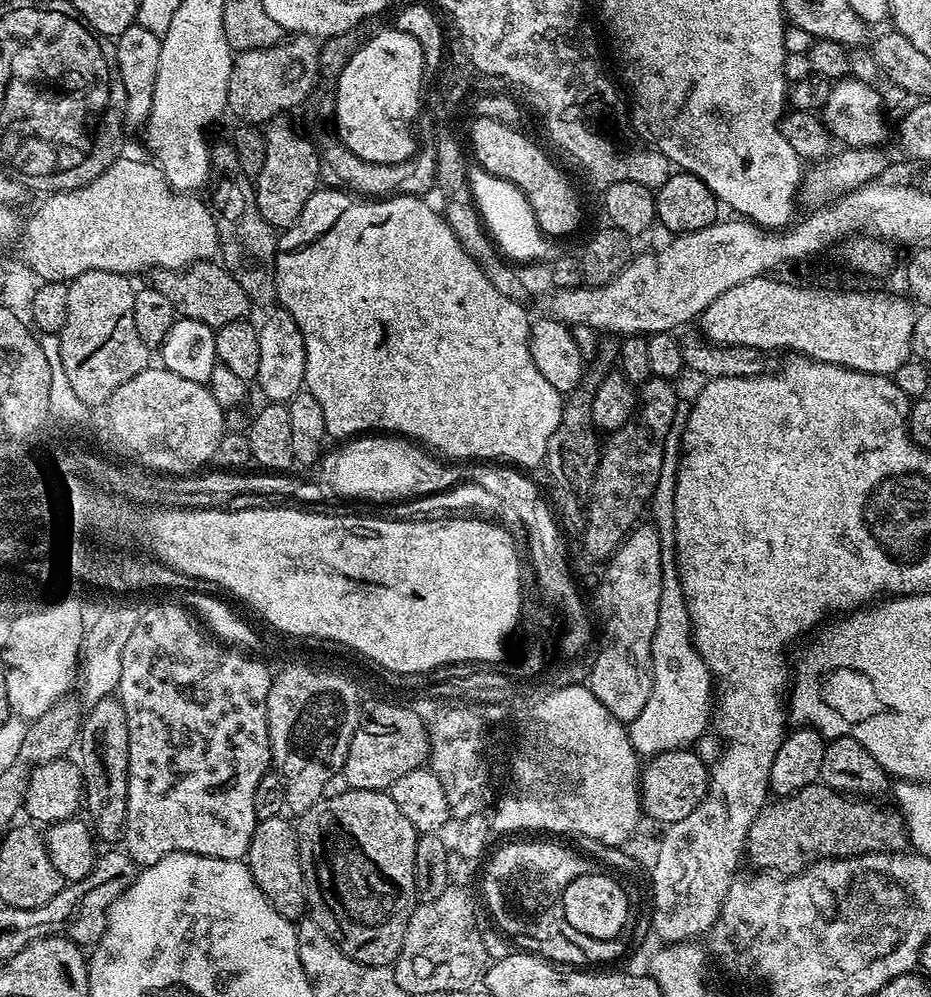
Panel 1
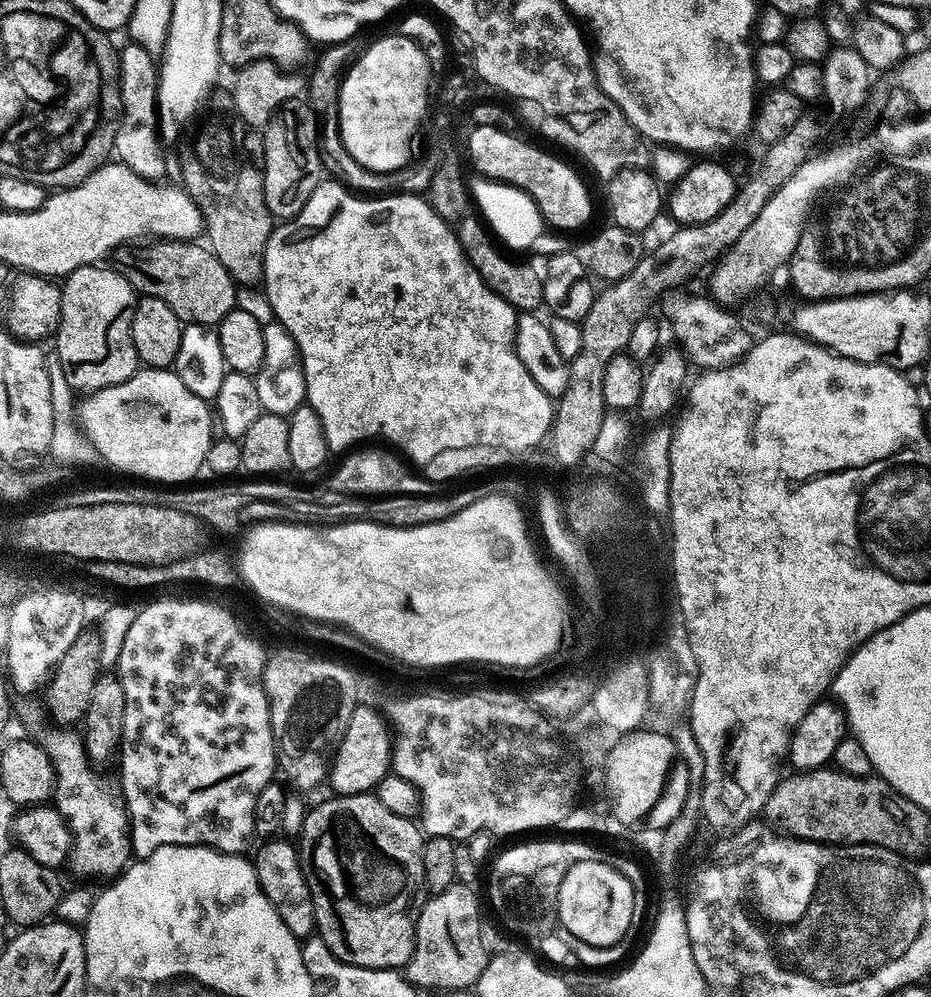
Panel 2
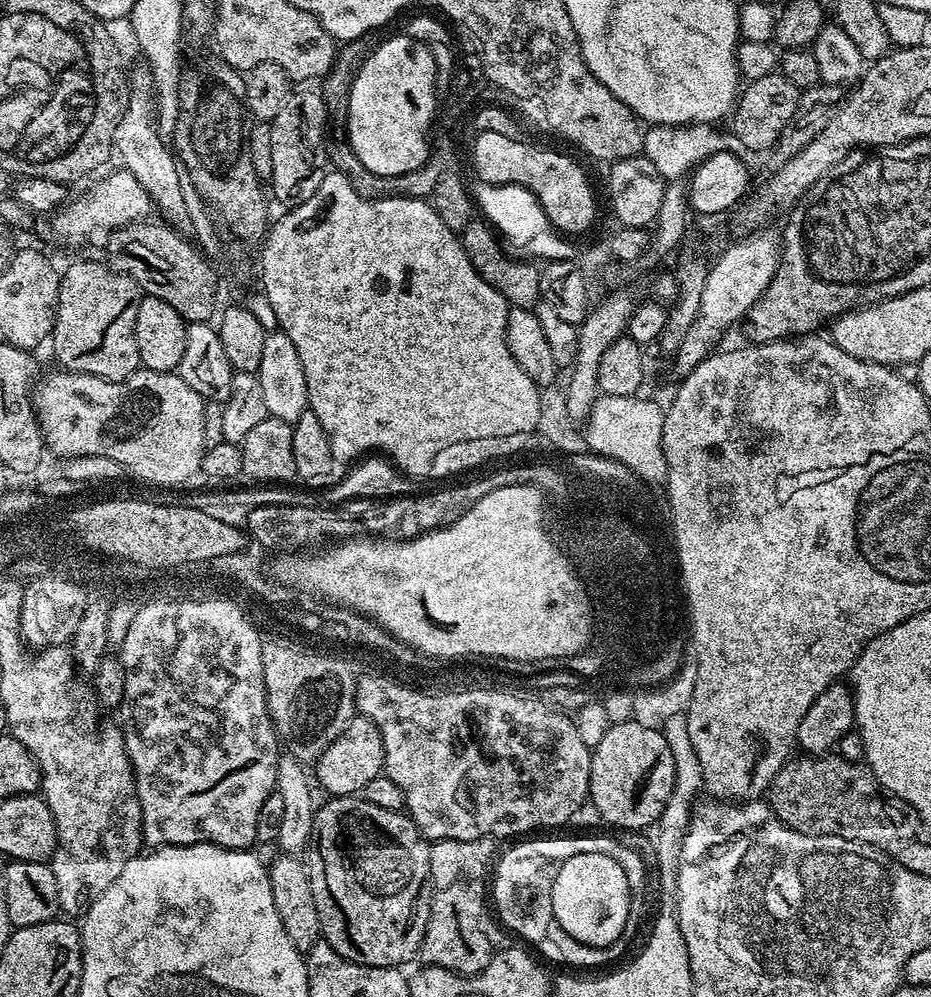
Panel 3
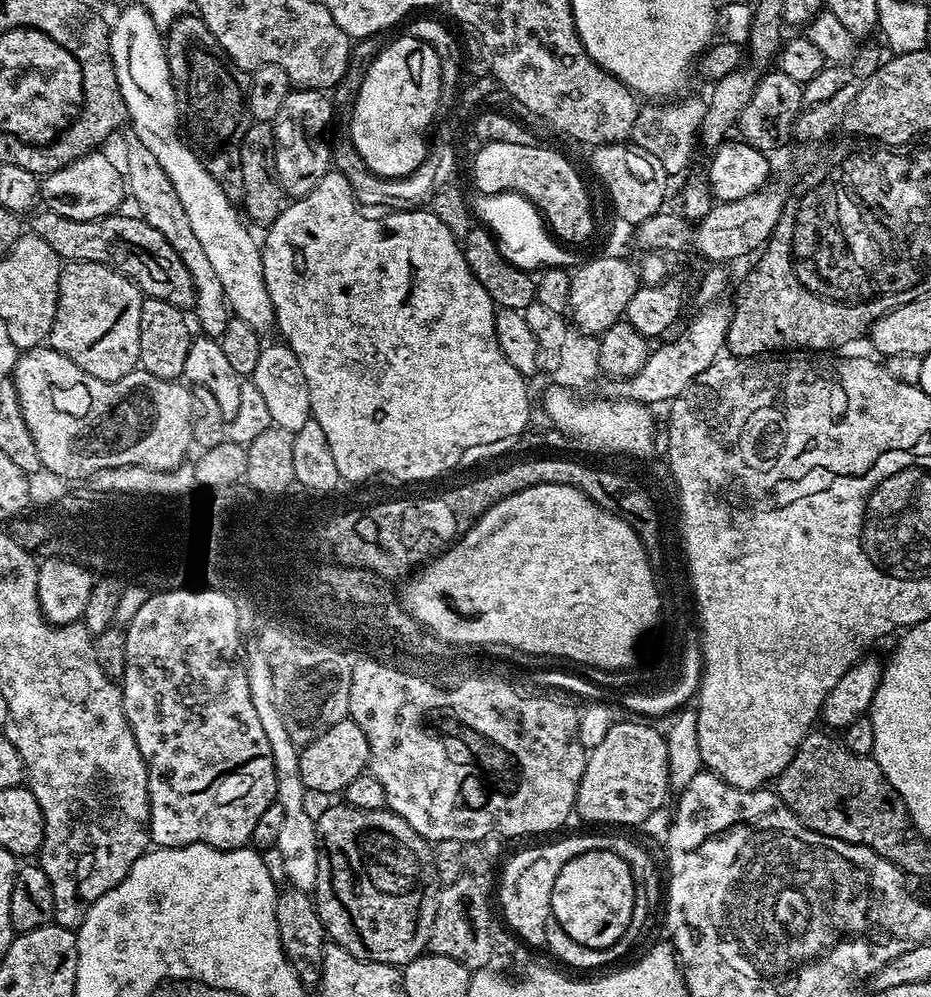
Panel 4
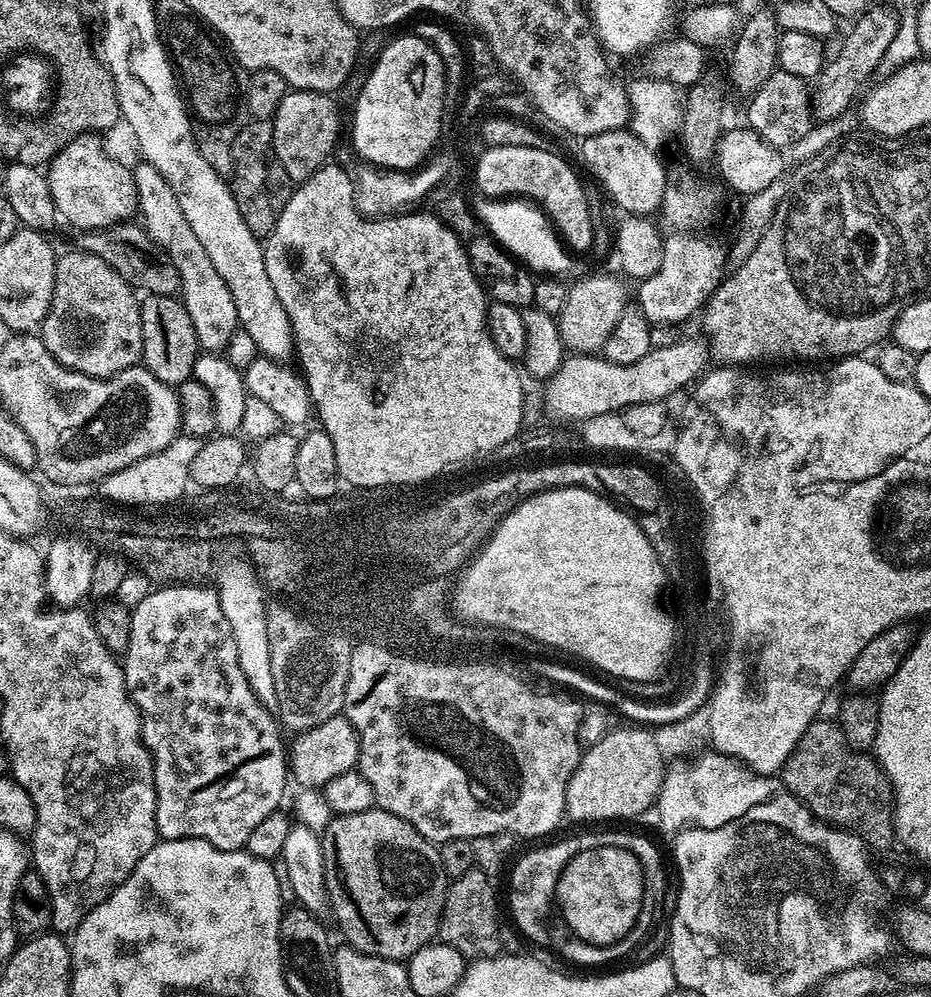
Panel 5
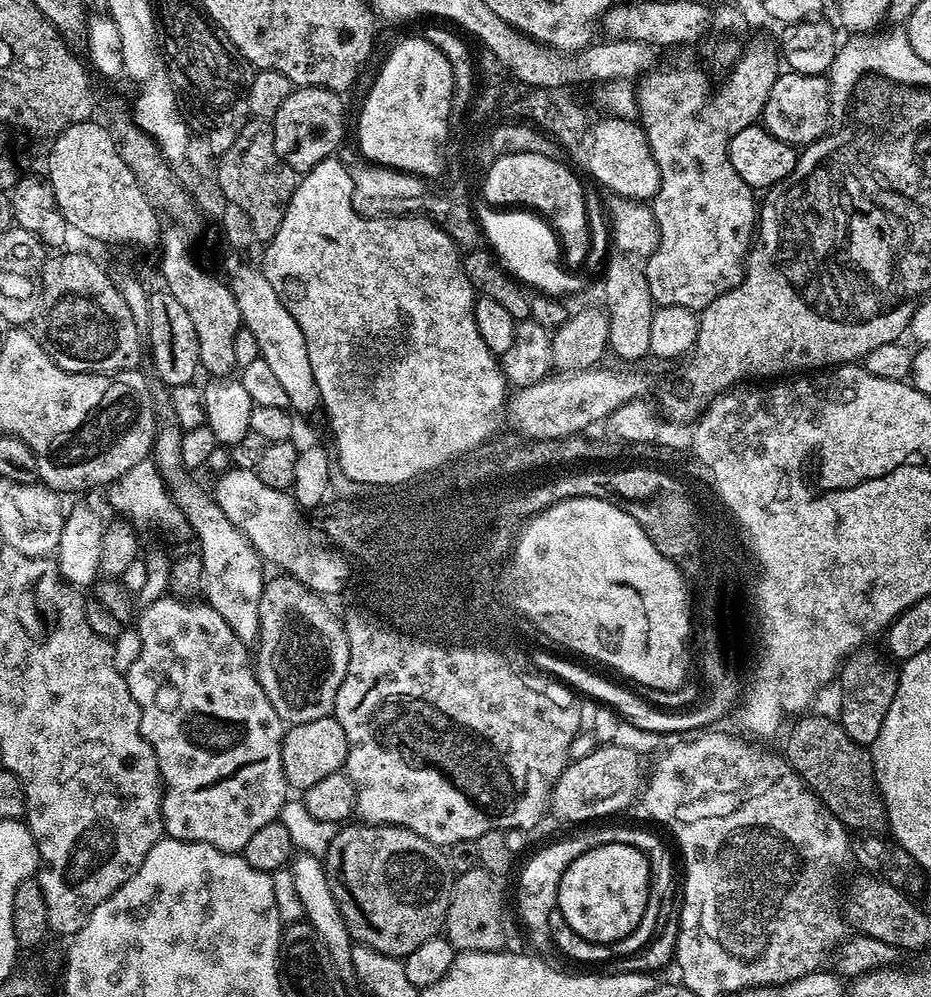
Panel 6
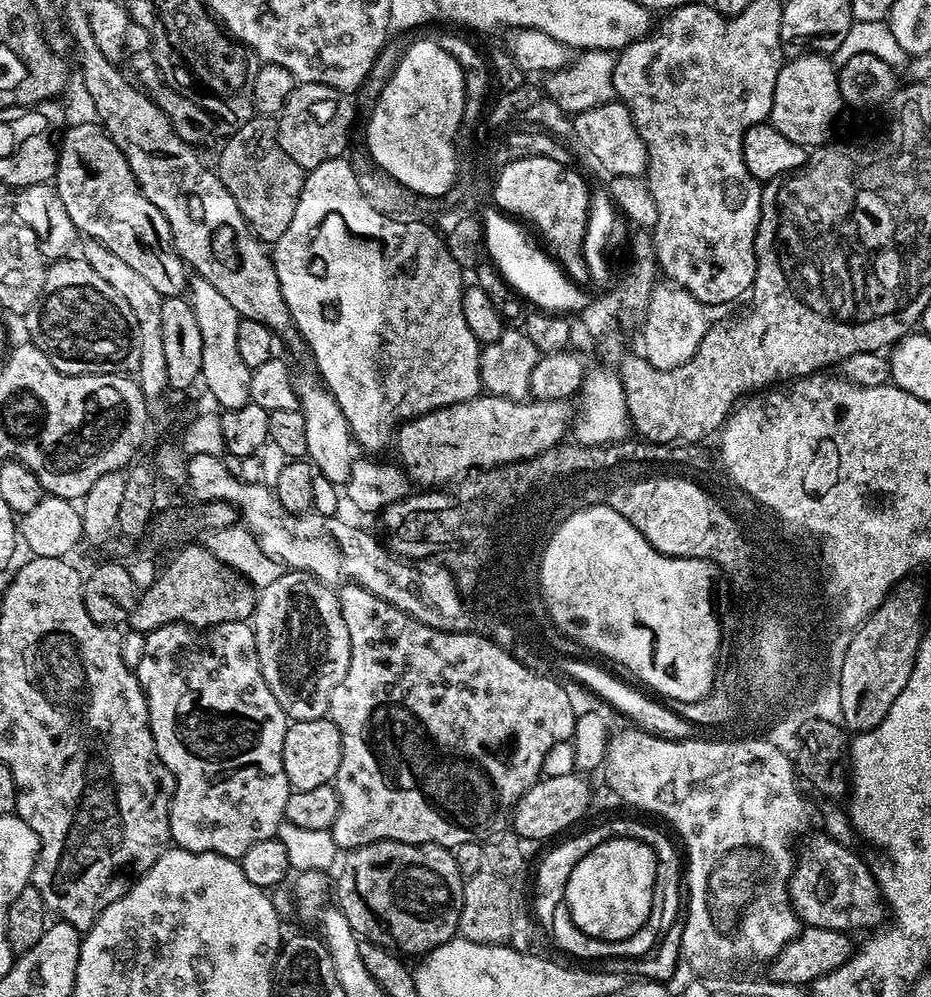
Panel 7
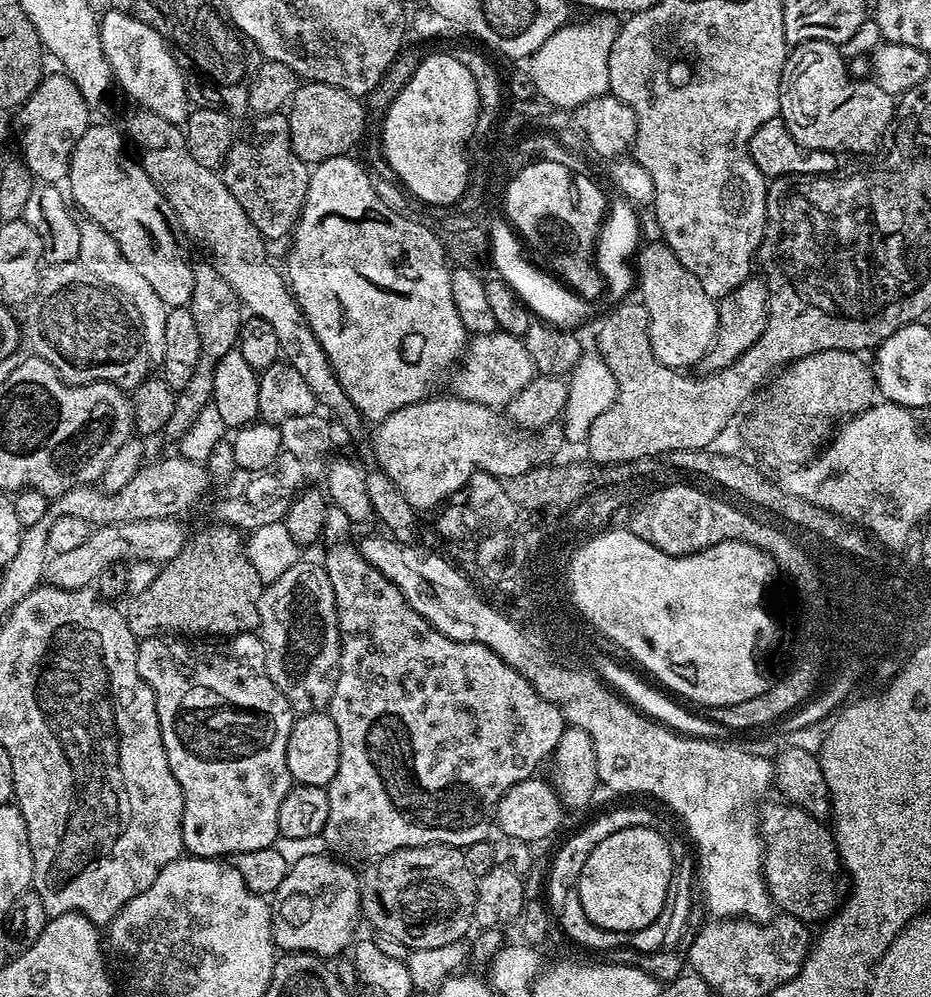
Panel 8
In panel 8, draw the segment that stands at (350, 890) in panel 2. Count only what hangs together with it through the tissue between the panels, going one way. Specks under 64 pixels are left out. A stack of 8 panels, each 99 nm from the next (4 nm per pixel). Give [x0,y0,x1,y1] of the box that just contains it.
[359,844,477,950]

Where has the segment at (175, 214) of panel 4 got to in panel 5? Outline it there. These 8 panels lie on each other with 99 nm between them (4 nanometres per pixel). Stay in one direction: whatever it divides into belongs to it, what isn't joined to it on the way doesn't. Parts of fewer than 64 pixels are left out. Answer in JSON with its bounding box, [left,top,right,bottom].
[132,162,238,354]

